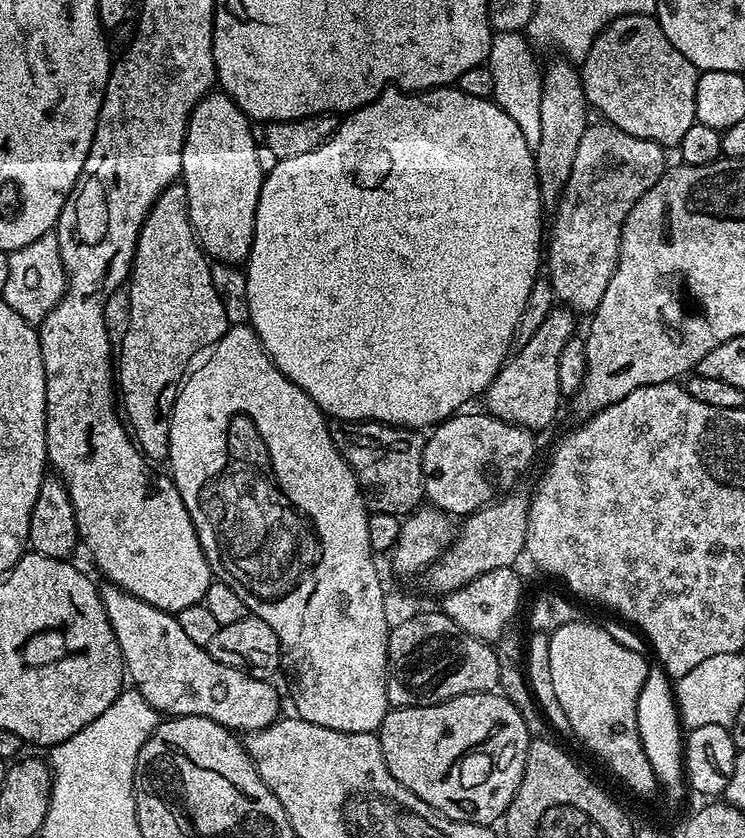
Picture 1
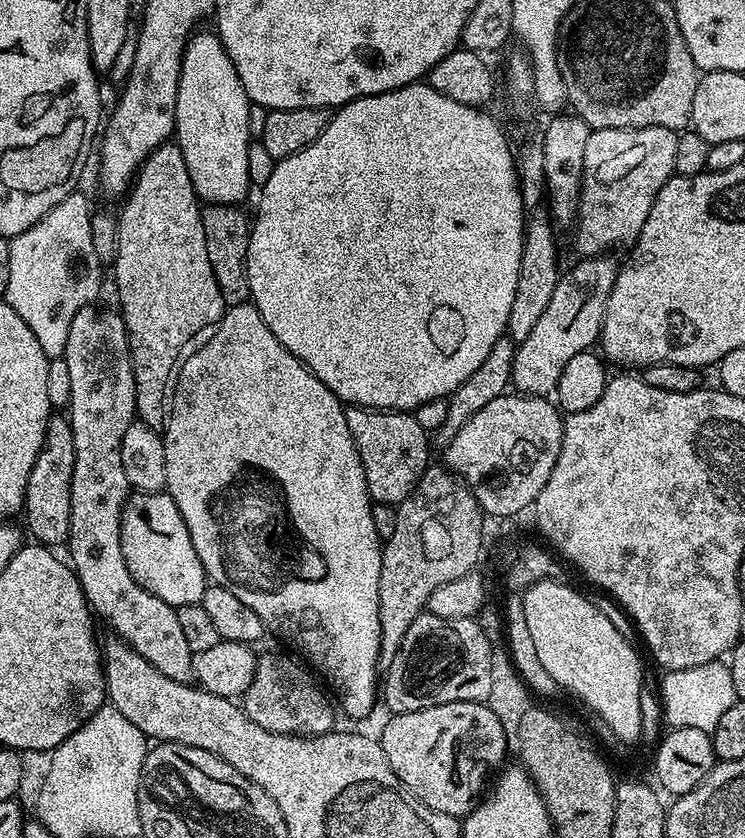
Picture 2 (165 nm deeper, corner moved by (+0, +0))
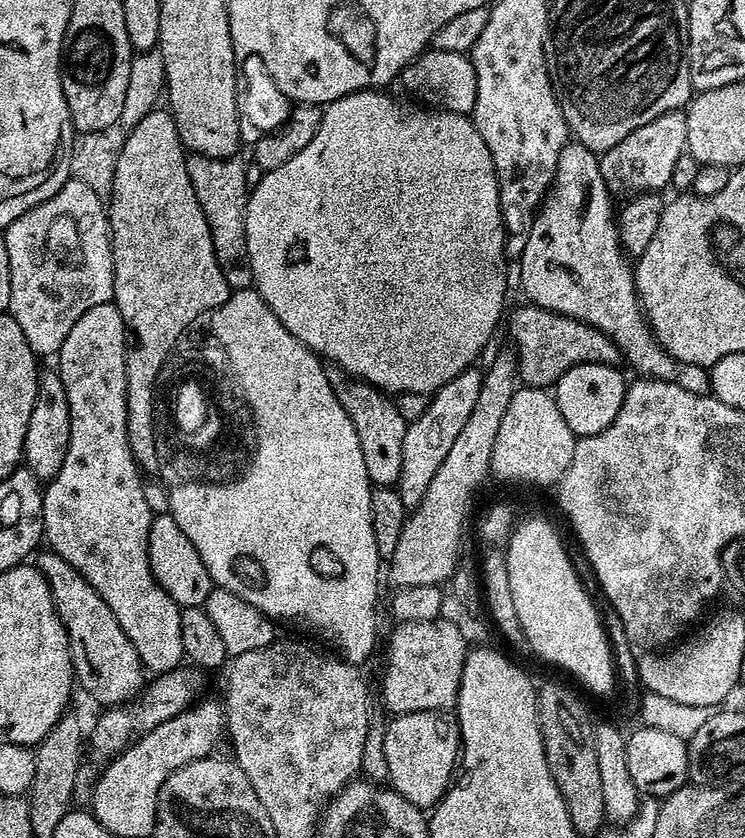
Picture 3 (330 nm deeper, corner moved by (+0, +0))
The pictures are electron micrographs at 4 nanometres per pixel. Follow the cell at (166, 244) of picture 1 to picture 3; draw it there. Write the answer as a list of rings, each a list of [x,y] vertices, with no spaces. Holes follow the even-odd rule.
[[[150,111],[137,125],[127,129],[124,145],[117,155],[112,194],[106,204],[112,238],[112,300],[122,314],[126,333],[126,434],[132,459],[144,470],[154,469],[150,458],[153,376],[156,376],[169,345],[176,339],[176,333],[184,336],[189,331],[188,327],[203,312],[210,314],[222,306],[230,291],[214,254],[214,242],[210,238],[206,214],[202,214],[202,206],[198,206],[198,194],[194,194],[194,186],[186,170],[188,156],[184,143],[180,141],[176,119],[171,111],[163,111]]]

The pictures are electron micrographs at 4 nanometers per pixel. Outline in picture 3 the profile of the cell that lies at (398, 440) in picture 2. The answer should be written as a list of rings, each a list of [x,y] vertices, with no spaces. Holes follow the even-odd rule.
[[[335,366],[327,369],[328,381],[342,402],[342,410],[354,422],[354,430],[358,430],[358,446],[362,446],[362,462],[366,462],[366,474],[373,485],[396,486],[402,474],[402,438],[406,438],[408,424],[398,414],[398,406],[391,395],[368,384],[365,380],[357,380]]]

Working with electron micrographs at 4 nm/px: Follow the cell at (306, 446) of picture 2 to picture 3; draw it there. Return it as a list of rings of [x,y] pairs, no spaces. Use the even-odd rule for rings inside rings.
[[[255,287],[229,291],[226,302],[222,302],[222,306],[218,306],[217,309],[219,315],[210,316],[210,326],[219,333],[219,339],[226,346],[226,352],[232,352],[232,364],[236,364],[236,373],[239,374],[240,380],[244,380],[248,399],[252,400],[252,407],[256,408],[255,424],[260,424],[260,453],[256,456],[252,472],[248,472],[248,476],[244,476],[240,484],[228,484],[228,488],[204,488],[204,483],[201,482],[190,484],[189,488],[180,488],[176,496],[169,496],[169,513],[174,522],[182,526],[182,534],[186,534],[190,542],[194,542],[194,550],[198,550],[215,587],[230,590],[238,594],[238,598],[246,598],[250,606],[258,606],[258,610],[265,612],[274,622],[281,625],[293,624],[294,627],[325,640],[329,644],[327,647],[348,663],[363,665],[363,660],[376,648],[376,599],[380,596],[382,558],[378,554],[378,545],[374,543],[374,526],[370,522],[370,498],[374,485],[366,474],[366,462],[362,462],[362,446],[358,446],[358,430],[354,430],[354,422],[350,422],[346,410],[342,410],[342,402],[338,402],[330,386],[321,357],[310,351],[302,342],[298,342],[298,338],[294,338],[294,334],[290,334],[290,330],[286,330],[286,326],[278,322],[278,314],[274,314],[274,310],[266,306],[266,302]],[[304,544],[308,544],[308,548],[315,552],[317,550],[312,544],[315,544],[318,550],[332,552],[333,558],[344,567],[344,573],[337,580],[331,580],[330,577],[323,576],[323,571],[308,572],[308,568],[304,568]]]

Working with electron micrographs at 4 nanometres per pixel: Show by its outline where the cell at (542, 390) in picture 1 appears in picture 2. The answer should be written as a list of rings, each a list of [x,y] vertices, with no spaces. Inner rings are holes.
[[[605,254],[602,256],[585,256],[577,259],[577,264],[572,269],[565,271],[560,277],[558,286],[554,286],[554,295],[550,302],[538,317],[538,323],[534,330],[526,334],[526,338],[519,341],[514,354],[514,366],[512,367],[511,387],[517,393],[525,396],[551,397],[558,386],[558,378],[562,378],[562,370],[566,370],[570,358],[574,354],[582,354],[593,347],[592,343],[601,339],[604,331],[604,315],[606,314],[606,302],[610,302],[610,294],[614,290],[614,282],[618,278],[621,265],[616,264],[615,255]]]

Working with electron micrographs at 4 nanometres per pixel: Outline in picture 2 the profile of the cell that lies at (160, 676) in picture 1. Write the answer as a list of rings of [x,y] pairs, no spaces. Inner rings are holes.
[[[89,306],[78,310],[78,314],[74,314],[74,322],[70,322],[70,334],[66,334],[66,350],[62,357],[62,365],[64,364],[64,372],[68,375],[68,396],[72,399],[72,412],[70,411],[70,419],[72,421],[72,429],[74,430],[74,474],[70,482],[70,530],[68,531],[68,539],[66,541],[66,549],[68,548],[67,559],[70,561],[73,572],[76,573],[78,582],[84,591],[84,597],[88,599],[88,606],[92,609],[97,617],[100,616],[113,628],[115,635],[124,643],[131,646],[134,651],[146,658],[146,662],[150,662],[150,666],[154,666],[154,670],[158,670],[162,674],[166,674],[166,678],[174,678],[175,680],[187,681],[192,676],[192,656],[186,646],[186,638],[182,638],[182,629],[178,623],[178,614],[172,605],[162,602],[162,598],[158,598],[154,594],[150,594],[142,586],[138,586],[138,582],[134,582],[134,578],[130,574],[130,570],[126,570],[126,562],[122,558],[122,542],[120,541],[120,519],[122,518],[122,510],[130,495],[130,487],[127,482],[126,473],[122,468],[122,457],[119,447],[122,446],[122,436],[126,432],[126,428],[137,419],[136,414],[136,383],[134,382],[134,374],[132,373],[132,355],[128,349],[128,331],[124,325],[124,317],[119,311],[108,308],[96,308],[97,306]]]

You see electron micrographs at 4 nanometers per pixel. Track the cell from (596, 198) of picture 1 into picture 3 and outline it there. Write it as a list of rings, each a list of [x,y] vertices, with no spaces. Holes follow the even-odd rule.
[[[687,111],[667,112],[654,122],[646,122],[646,126],[638,126],[618,146],[614,146],[609,152],[600,156],[600,169],[602,178],[606,182],[608,191],[613,194],[621,192],[624,198],[639,196],[641,192],[659,193],[660,188],[668,188],[672,183],[674,174],[674,162],[688,147],[686,138]]]

